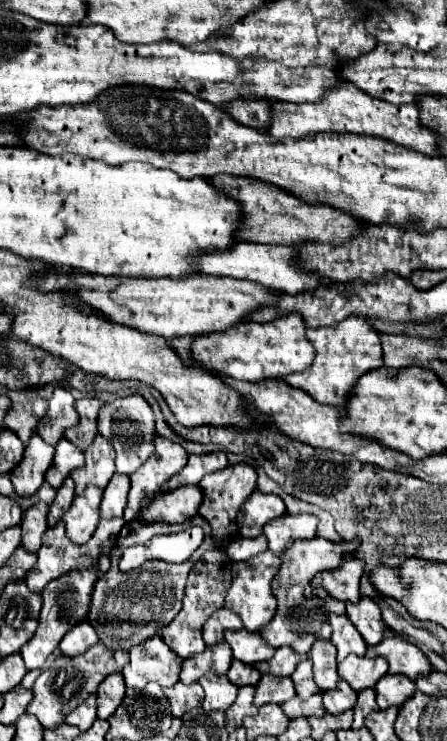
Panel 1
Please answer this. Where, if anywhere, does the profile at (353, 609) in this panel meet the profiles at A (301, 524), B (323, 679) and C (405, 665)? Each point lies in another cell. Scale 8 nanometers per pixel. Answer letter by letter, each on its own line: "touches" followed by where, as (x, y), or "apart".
A: apart
B: apart
C: touches (378, 642)

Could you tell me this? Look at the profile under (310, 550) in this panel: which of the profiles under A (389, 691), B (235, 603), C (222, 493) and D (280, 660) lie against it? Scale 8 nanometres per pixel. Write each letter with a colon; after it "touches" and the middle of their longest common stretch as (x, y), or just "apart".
A: apart
B: touches (273, 596)
C: apart
D: touches (291, 648)

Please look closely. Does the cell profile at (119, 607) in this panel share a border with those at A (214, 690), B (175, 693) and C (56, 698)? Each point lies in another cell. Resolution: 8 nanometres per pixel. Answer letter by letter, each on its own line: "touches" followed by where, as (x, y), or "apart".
A: apart
B: apart
C: touches (112, 649)

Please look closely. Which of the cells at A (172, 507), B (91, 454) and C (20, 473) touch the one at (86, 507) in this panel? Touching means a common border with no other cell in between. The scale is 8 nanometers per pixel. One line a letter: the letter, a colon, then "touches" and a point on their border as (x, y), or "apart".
A: apart
B: touches (88, 486)
C: apart

